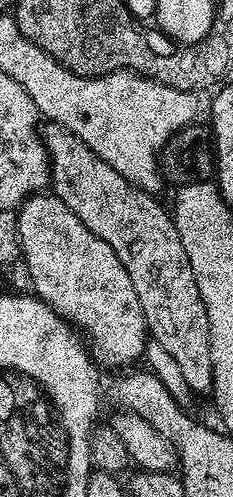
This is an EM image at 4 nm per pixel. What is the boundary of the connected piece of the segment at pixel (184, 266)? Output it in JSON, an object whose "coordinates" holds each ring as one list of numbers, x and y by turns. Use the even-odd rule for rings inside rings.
{"coordinates":[[46,122,44,126,43,142,49,155,52,194,58,195,95,237,115,249,115,257,119,257,123,269,127,269,127,277,131,277,131,285,135,285,152,342,154,339,173,358,182,381,193,391,212,392,207,309,203,297,199,297,199,285,195,285,195,273,191,273,191,261,187,261,187,249,179,241,179,229,175,229,172,214,166,208,164,211,150,192,127,181,127,177,119,177,79,137,57,123]]}

